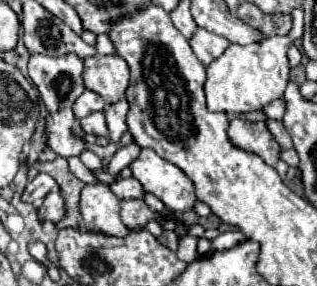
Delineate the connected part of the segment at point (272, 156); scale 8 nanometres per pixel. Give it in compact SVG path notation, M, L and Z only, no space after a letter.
M233 118L229 122L229 130L227 130L231 142L247 152L253 152L257 156L261 156L269 166L273 166L283 182L291 182L299 168L289 166L287 162L281 160L281 148L275 142L275 138L271 136L271 132L267 130L265 122L249 122L249 120L241 120L241 118Z

